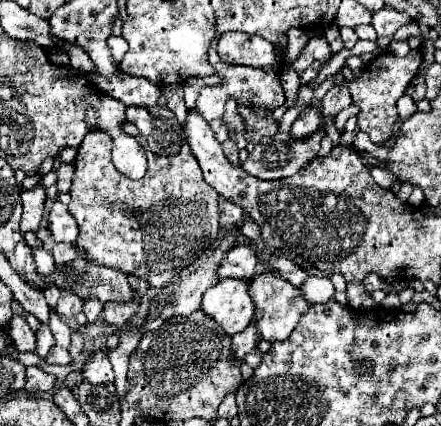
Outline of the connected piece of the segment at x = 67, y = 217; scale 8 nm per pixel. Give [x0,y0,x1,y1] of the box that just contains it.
[49,201,79,243]

